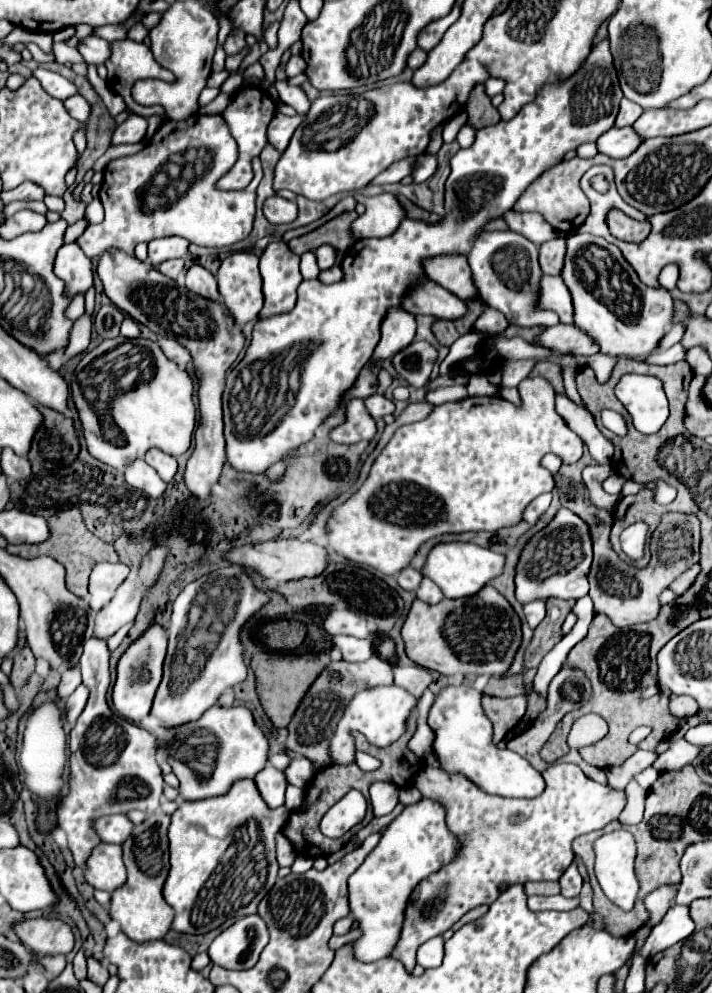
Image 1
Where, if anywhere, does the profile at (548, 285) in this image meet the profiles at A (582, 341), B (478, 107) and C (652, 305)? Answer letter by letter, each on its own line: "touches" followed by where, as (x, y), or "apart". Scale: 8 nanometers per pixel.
A: touches (566, 323)
B: apart
C: touches (570, 296)

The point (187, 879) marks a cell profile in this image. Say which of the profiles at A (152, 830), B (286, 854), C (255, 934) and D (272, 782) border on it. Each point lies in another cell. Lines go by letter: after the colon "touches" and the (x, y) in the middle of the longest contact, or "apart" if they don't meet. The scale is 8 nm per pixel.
A: touches (168, 875)
B: touches (276, 849)
C: touches (247, 914)
D: touches (262, 797)

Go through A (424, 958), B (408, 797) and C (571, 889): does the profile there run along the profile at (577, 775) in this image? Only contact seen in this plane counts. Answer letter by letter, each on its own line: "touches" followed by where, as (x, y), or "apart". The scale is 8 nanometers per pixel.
A: touches (420, 946)
B: touches (418, 789)
C: touches (565, 870)

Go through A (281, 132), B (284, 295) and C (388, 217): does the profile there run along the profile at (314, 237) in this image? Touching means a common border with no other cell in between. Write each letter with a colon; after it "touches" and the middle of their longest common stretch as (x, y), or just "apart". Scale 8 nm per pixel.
A: apart
B: touches (292, 249)
C: touches (349, 227)

